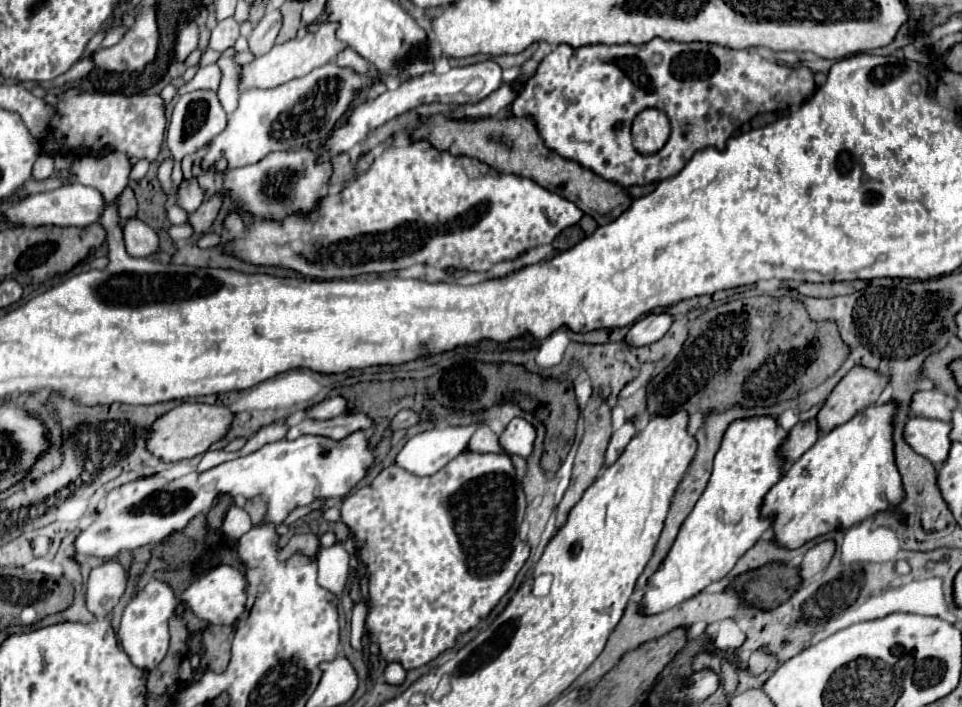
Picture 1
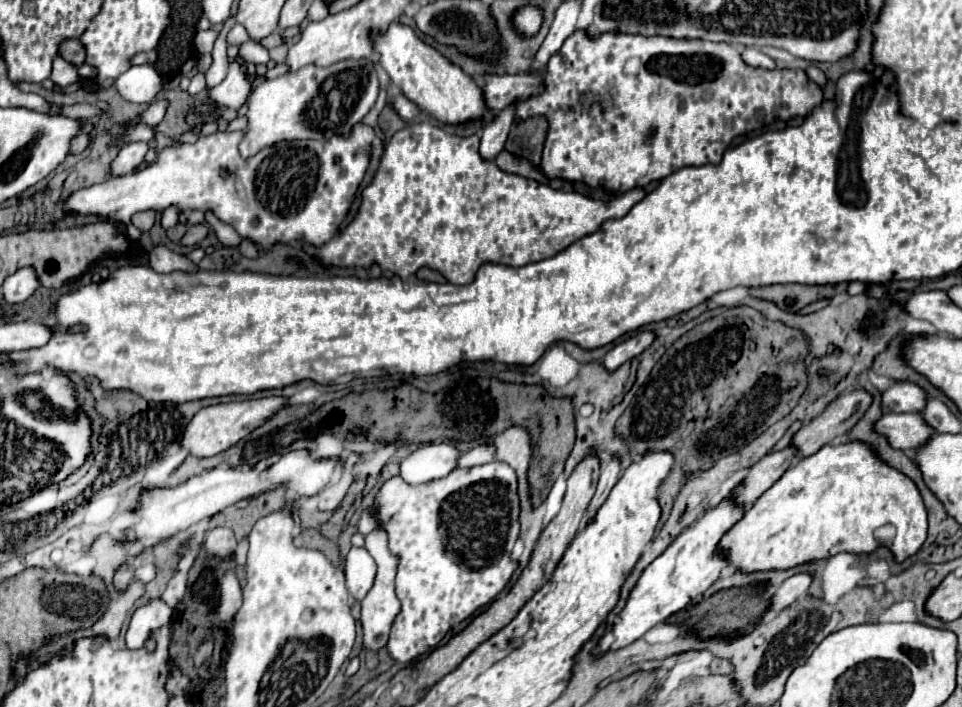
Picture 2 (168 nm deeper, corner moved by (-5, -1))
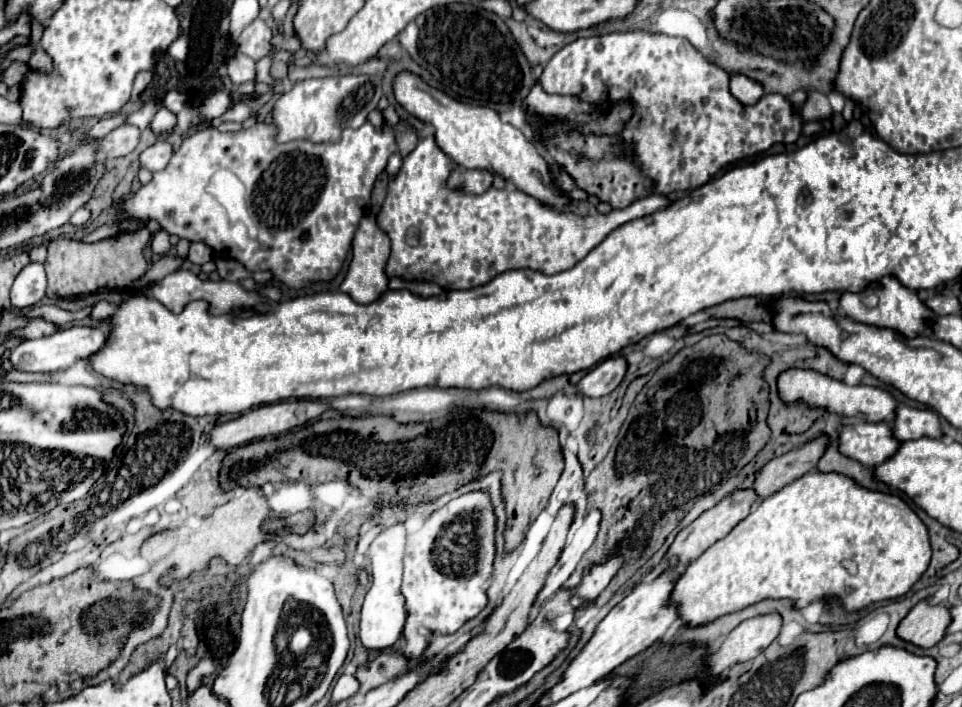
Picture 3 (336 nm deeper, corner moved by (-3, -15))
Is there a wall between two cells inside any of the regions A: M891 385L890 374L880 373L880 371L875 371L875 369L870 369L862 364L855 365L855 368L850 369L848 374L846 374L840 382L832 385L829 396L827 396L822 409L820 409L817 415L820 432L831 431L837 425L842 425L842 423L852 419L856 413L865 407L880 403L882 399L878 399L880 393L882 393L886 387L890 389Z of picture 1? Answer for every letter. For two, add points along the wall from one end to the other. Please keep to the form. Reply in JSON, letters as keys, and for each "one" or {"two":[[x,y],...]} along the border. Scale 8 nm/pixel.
{"A":"one"}

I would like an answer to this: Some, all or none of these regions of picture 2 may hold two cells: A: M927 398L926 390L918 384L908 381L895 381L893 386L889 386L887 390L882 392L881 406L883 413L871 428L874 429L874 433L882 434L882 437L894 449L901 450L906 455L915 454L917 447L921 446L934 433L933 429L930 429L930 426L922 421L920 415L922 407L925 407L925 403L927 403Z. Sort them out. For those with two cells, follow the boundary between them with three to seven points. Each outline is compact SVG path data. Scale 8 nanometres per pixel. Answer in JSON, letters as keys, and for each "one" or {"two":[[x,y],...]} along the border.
{"A":{"two":[[883,412],[888,410],[895,412],[916,411],[919,413]]}}

